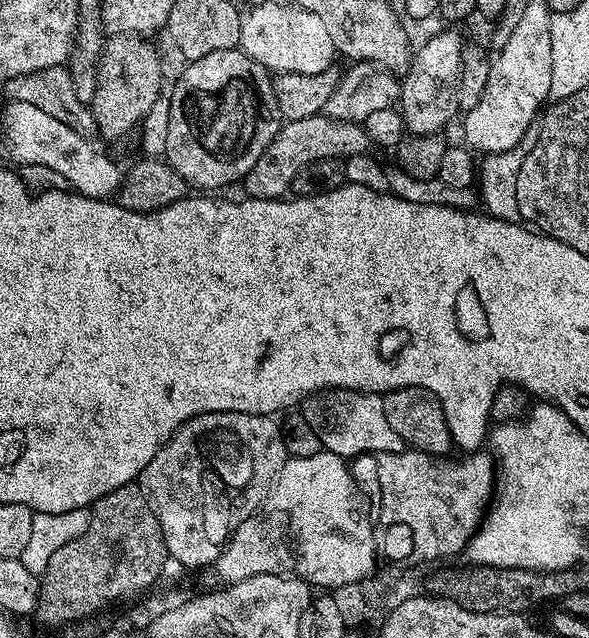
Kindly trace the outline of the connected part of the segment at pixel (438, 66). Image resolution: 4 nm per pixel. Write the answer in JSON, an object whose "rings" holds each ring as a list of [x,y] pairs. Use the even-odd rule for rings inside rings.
{"rings":[[[439,31],[431,35],[423,44],[418,44],[417,50],[411,56],[411,63],[407,66],[401,79],[401,90],[397,100],[403,112],[403,120],[408,132],[412,135],[438,135],[443,126],[459,111],[459,78],[463,68],[463,48],[465,39],[455,31]]]}

